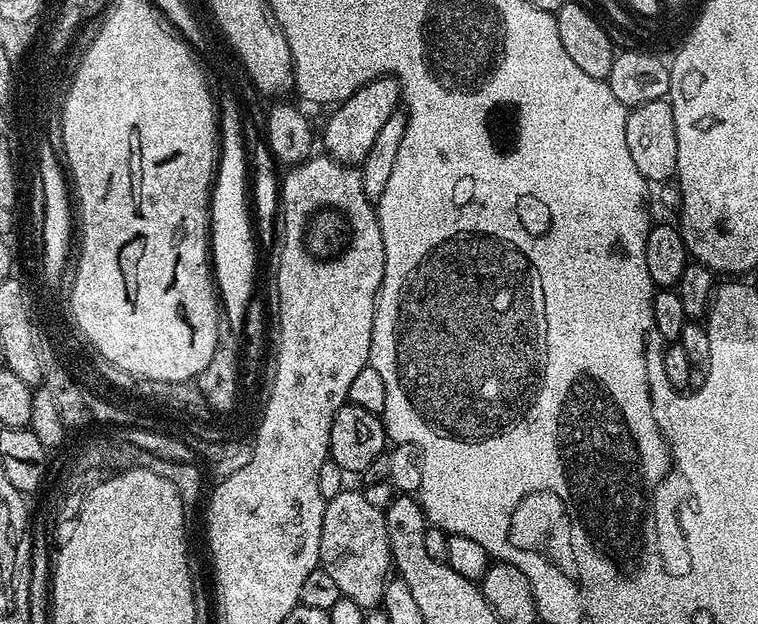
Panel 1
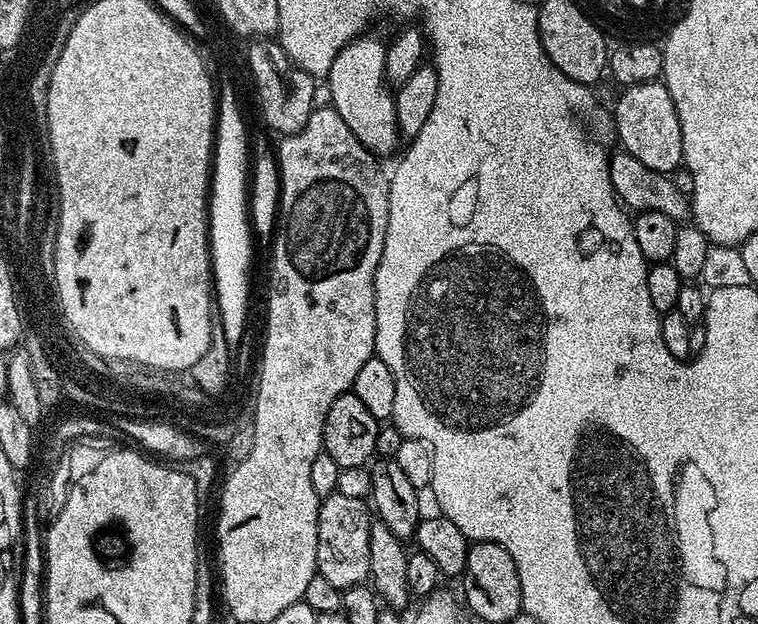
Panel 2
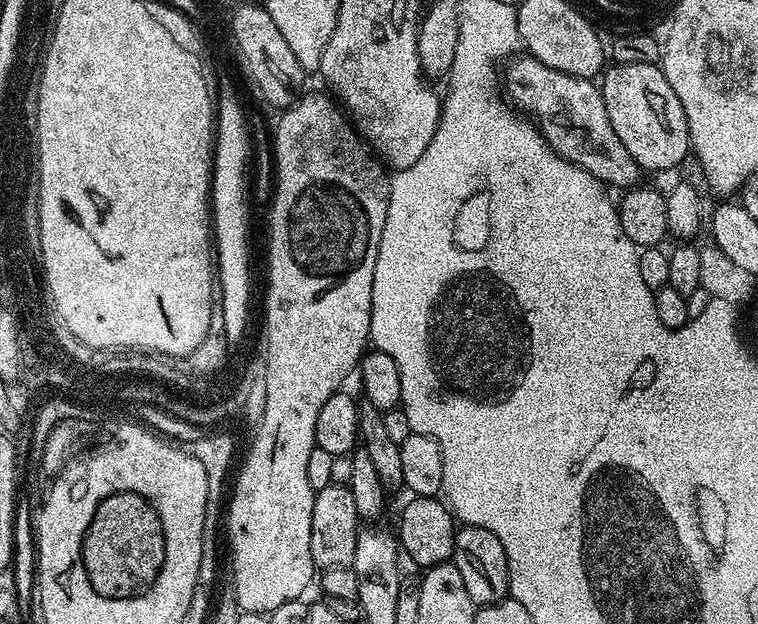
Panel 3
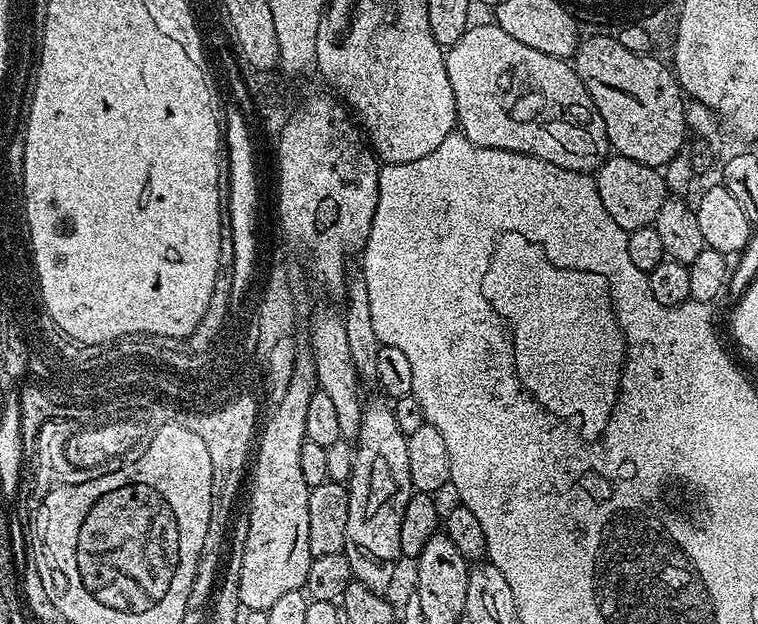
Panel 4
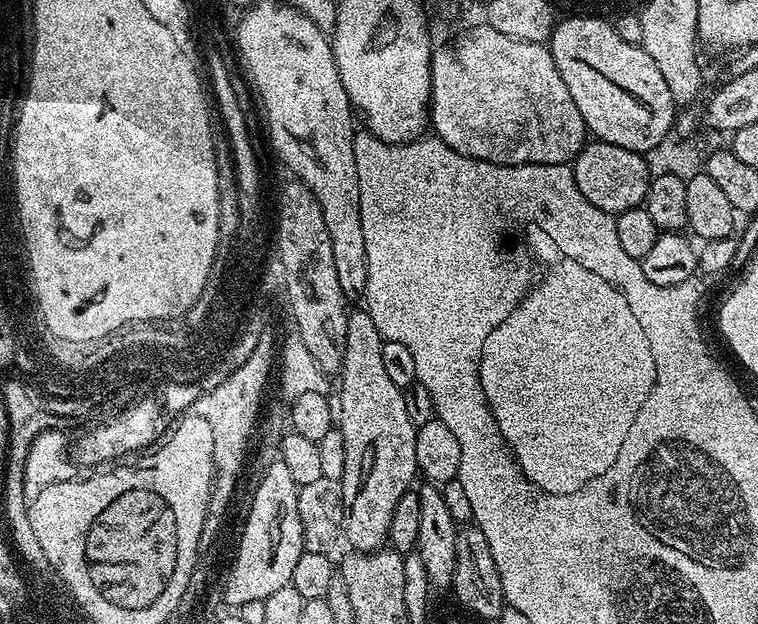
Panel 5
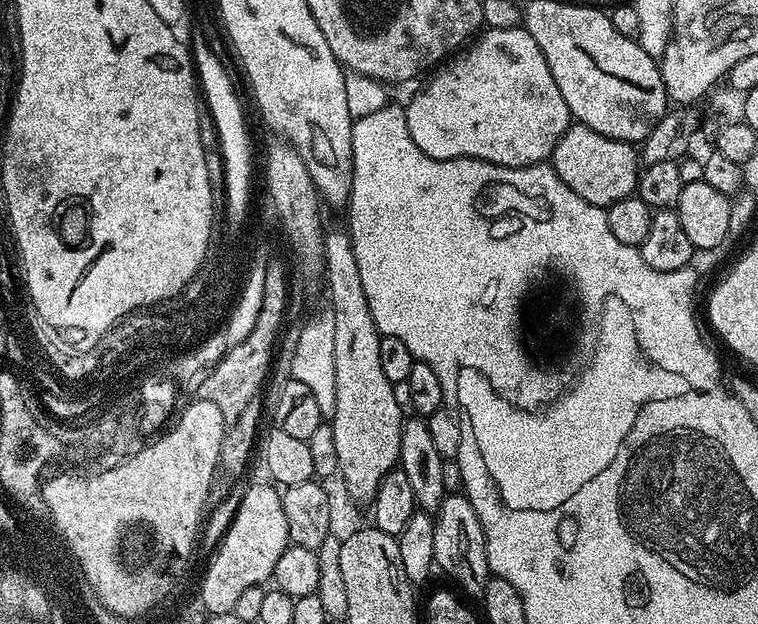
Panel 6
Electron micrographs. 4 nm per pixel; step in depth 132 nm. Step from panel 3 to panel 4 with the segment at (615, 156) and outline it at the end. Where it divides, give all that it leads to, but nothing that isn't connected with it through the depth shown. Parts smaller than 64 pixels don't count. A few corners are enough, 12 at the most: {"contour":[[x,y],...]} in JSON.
{"contour":[[470,26],[444,60],[470,142],[595,173],[610,145],[567,59]]}

